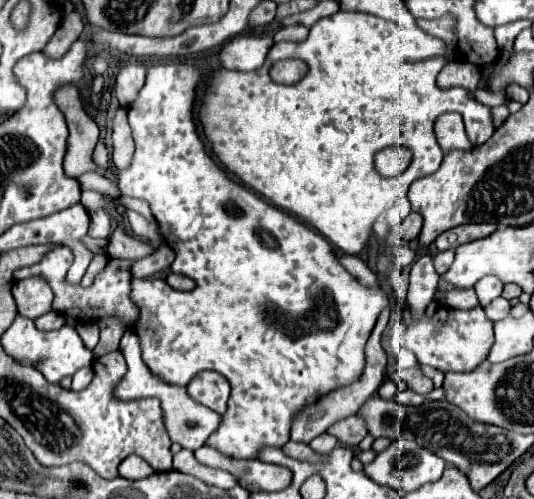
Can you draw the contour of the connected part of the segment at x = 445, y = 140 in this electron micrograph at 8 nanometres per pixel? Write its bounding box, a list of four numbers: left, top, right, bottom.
[435,113,471,153]

